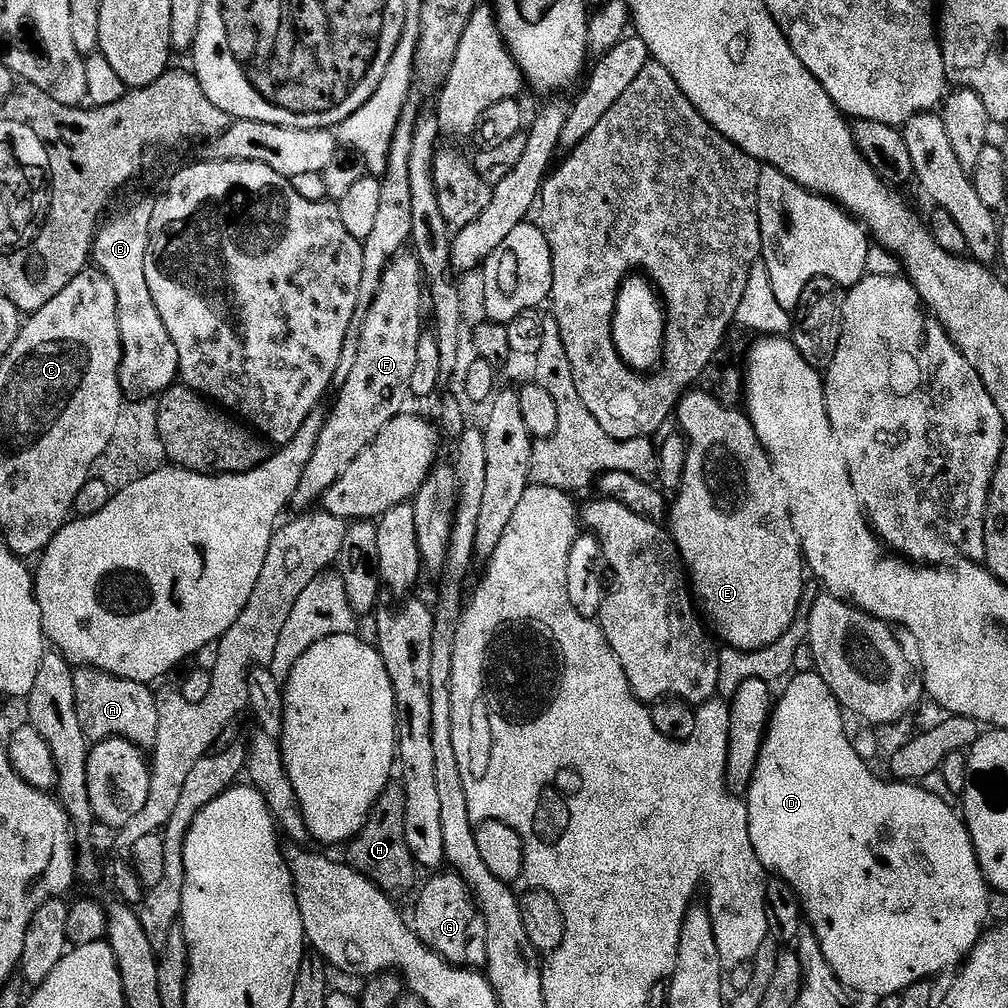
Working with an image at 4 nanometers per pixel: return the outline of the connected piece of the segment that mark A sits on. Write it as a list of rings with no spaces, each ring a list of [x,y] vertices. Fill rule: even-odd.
[[[87,666],[77,667],[72,677],[78,722],[82,722],[82,730],[89,741],[120,737],[143,750],[151,749],[155,745],[160,715],[156,705],[156,692],[149,685],[123,680],[111,676],[108,672],[99,672],[97,668]]]

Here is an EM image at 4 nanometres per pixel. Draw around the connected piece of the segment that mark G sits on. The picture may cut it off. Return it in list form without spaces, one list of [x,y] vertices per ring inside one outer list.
[[[444,870],[429,876],[432,877],[425,882],[424,889],[423,884],[419,889],[421,892],[416,900],[416,913],[410,916],[416,937],[457,968],[483,969],[488,962],[488,931],[475,896],[455,871]]]

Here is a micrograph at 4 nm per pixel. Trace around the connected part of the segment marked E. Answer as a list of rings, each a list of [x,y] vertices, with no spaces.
[[[689,391],[678,405],[678,420],[679,416],[681,428],[679,431],[688,442],[688,457],[684,477],[675,493],[675,496],[677,495],[676,504],[674,500],[670,508],[670,521],[672,520],[670,531],[672,539],[676,541],[676,549],[680,552],[680,559],[684,561],[684,567],[690,577],[691,591],[694,593],[707,623],[711,625],[715,635],[721,641],[724,639],[723,643],[727,647],[737,648],[743,652],[753,652],[759,648],[765,648],[778,642],[778,638],[782,638],[782,634],[786,634],[786,630],[790,630],[790,626],[796,621],[797,616],[801,615],[800,603],[804,600],[804,576],[806,577],[804,551],[800,549],[800,539],[792,521],[792,503],[788,497],[788,491],[786,486],[782,486],[776,468],[772,465],[767,450],[762,446],[752,421],[739,407],[726,407],[711,391],[710,393]]]

